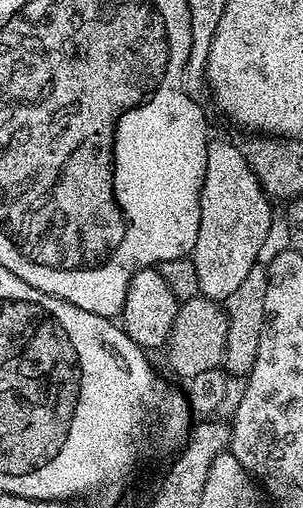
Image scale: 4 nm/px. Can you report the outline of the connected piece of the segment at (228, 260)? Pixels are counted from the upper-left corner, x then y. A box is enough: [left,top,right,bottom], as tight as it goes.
[190,138,273,301]

